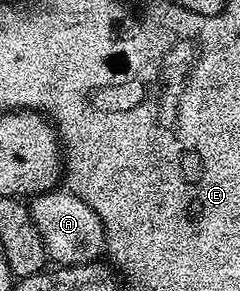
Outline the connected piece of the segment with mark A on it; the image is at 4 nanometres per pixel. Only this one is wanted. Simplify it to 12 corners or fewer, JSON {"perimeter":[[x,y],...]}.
{"perimeter":[[68,189],[28,206],[51,264],[96,263],[106,230]]}

